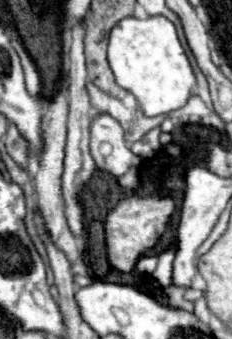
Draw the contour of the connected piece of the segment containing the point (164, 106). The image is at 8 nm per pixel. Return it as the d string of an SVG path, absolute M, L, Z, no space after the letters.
M149 16L145 20L123 18L111 30L107 60L117 84L137 98L145 116L169 114L183 108L193 94L193 86L197 84L177 30L165 16Z

